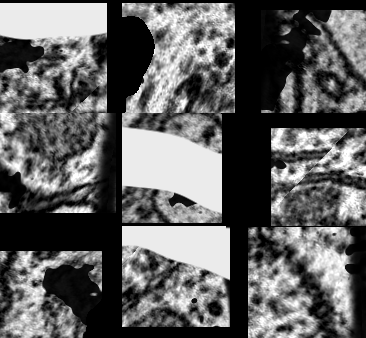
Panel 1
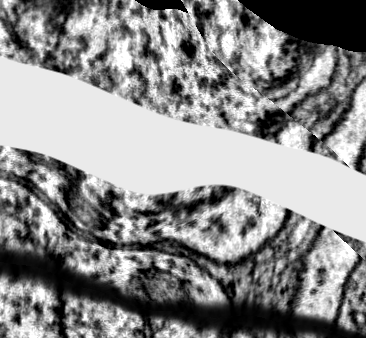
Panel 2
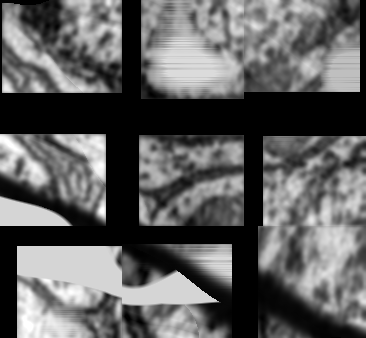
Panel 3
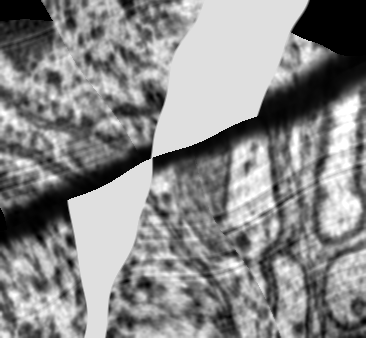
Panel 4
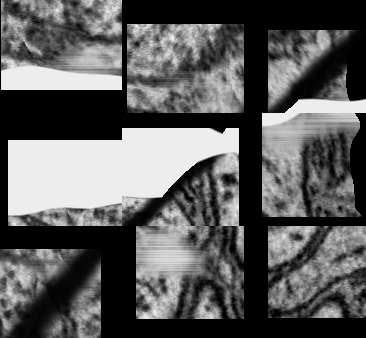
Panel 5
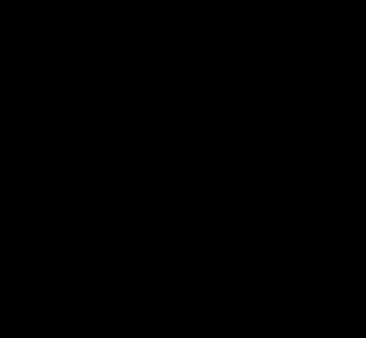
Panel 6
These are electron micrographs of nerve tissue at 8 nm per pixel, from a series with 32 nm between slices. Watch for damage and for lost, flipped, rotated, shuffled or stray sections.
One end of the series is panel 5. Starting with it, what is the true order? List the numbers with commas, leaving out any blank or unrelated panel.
5, 3, 2, 4, 1

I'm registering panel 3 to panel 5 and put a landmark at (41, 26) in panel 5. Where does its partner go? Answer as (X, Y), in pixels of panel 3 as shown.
(270, 76)

